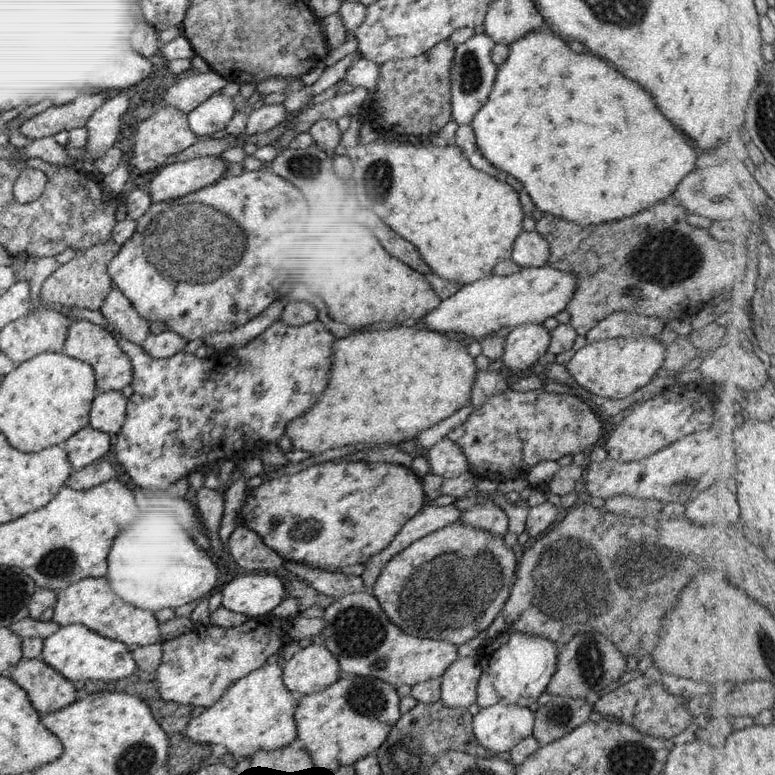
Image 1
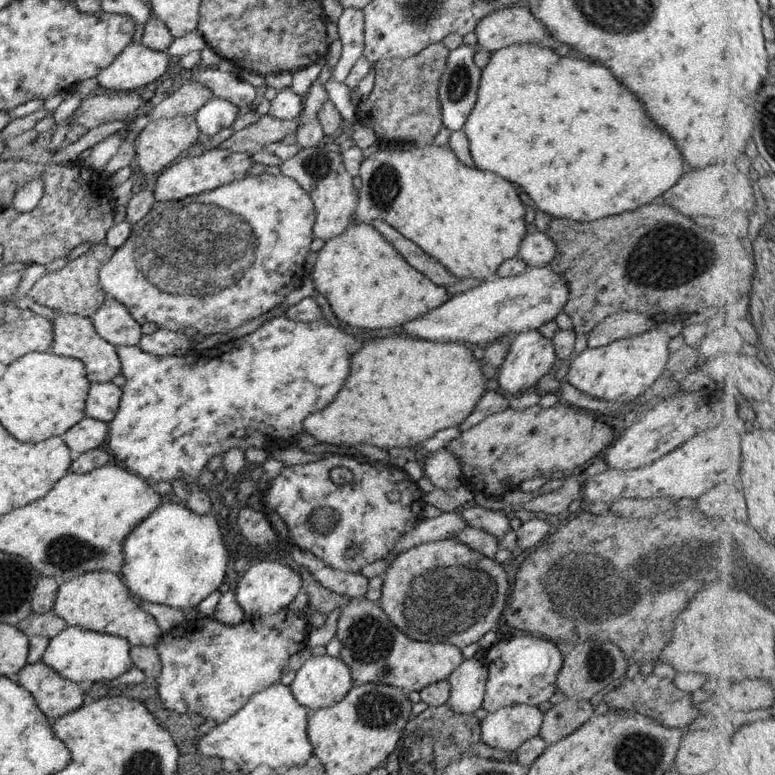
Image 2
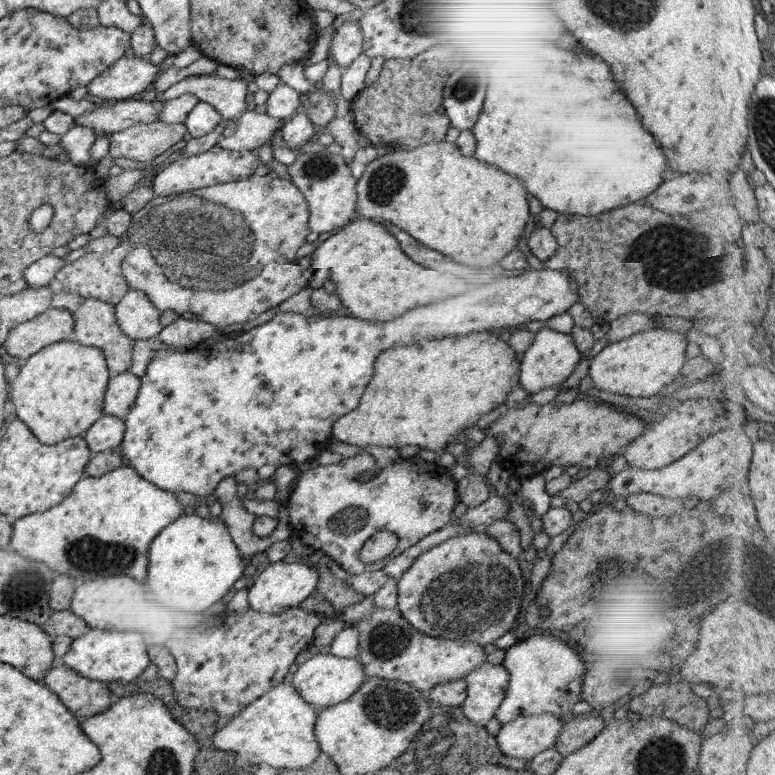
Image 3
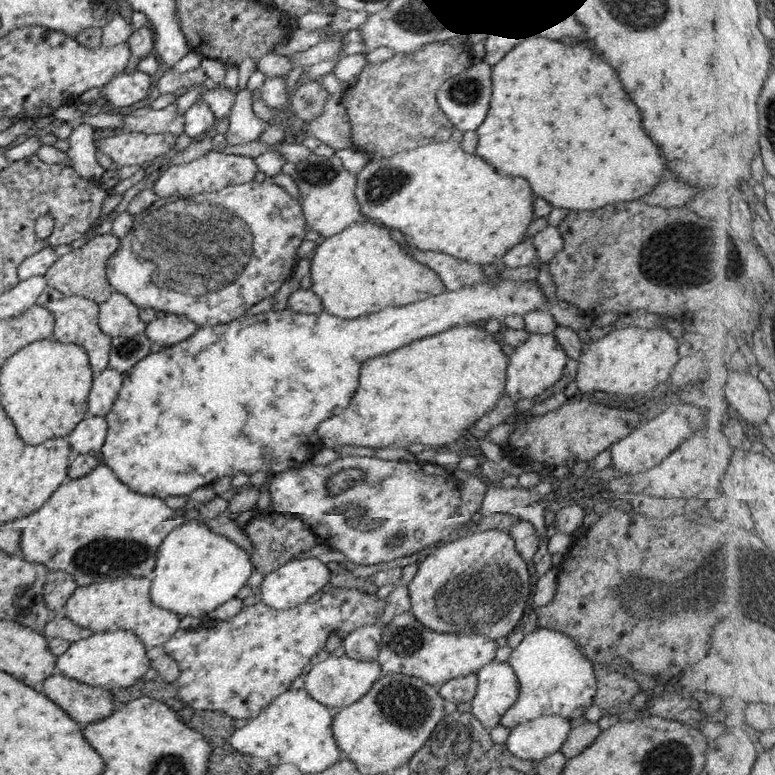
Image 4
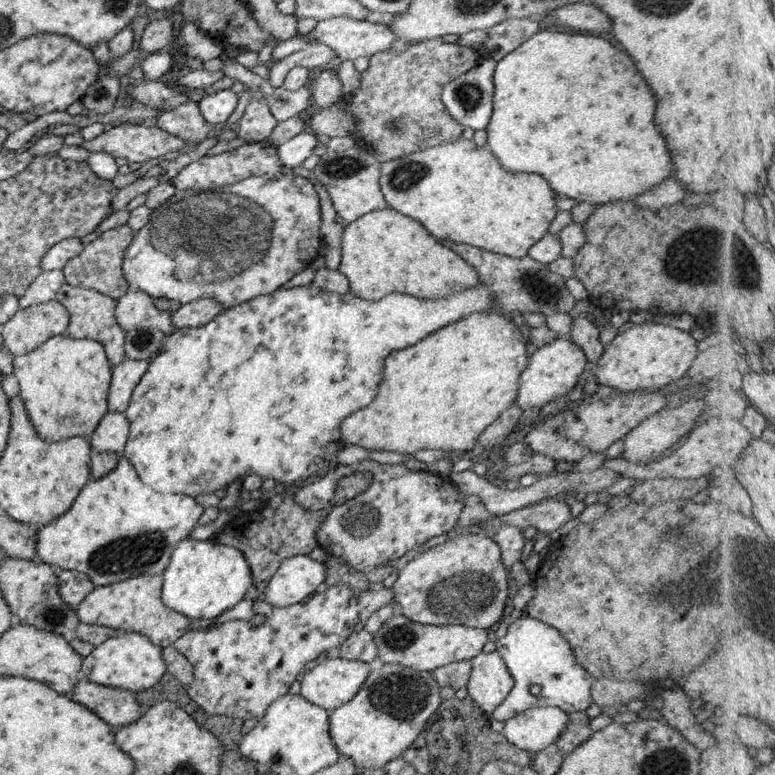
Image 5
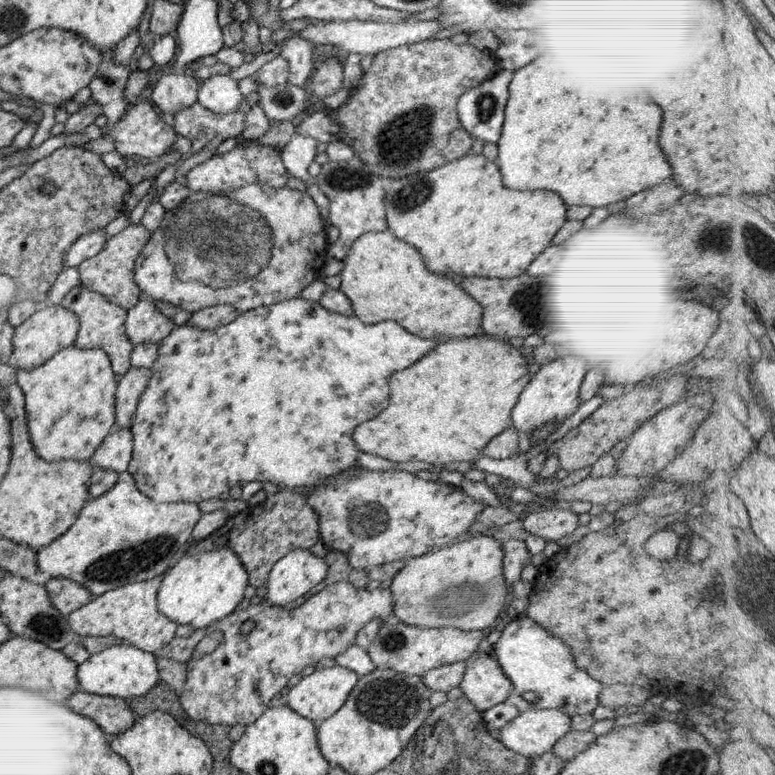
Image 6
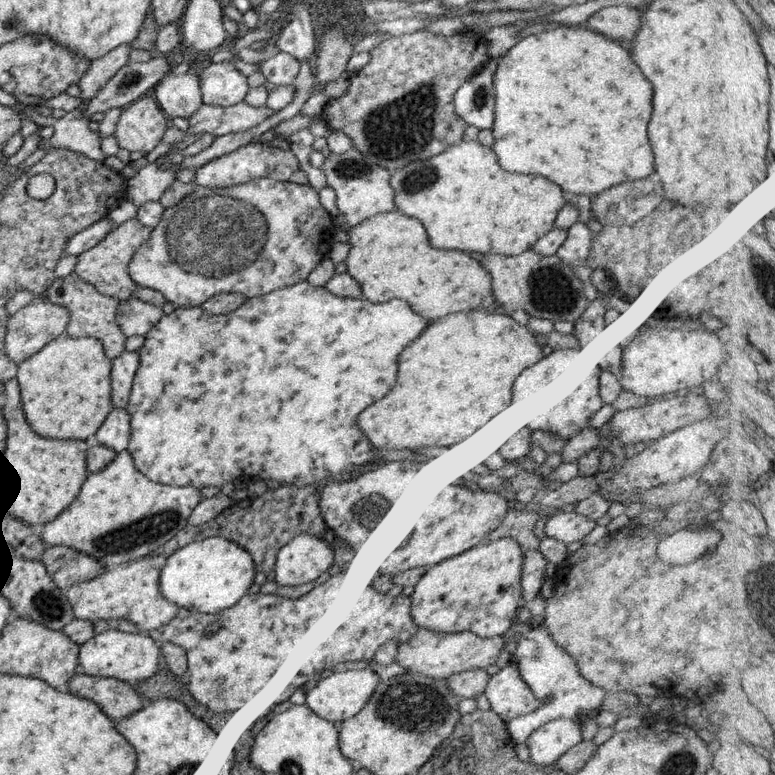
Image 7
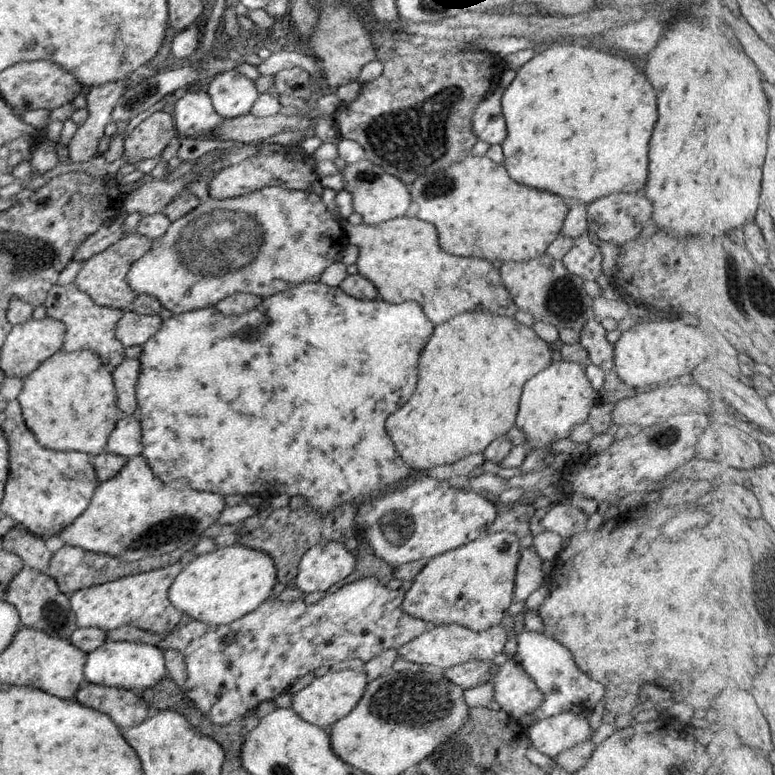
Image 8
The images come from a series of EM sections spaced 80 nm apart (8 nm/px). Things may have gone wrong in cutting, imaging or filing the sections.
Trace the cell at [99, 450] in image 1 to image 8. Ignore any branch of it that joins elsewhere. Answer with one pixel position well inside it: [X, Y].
[124, 442]

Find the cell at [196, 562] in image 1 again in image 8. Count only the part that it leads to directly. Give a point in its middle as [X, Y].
[222, 587]

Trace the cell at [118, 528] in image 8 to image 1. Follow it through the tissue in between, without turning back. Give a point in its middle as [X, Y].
[67, 542]

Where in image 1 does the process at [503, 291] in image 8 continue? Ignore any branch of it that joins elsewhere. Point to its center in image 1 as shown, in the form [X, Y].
[359, 281]

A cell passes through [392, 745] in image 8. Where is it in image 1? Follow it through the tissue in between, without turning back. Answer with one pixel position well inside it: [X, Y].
[350, 720]

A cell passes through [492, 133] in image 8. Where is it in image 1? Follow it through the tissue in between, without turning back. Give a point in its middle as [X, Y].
[472, 73]

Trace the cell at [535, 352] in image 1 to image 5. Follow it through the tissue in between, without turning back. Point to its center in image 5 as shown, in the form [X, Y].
[551, 373]

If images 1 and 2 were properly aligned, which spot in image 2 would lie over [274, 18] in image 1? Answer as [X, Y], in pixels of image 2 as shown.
[284, 14]

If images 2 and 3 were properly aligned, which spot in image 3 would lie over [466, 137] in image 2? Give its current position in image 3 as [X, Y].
[470, 132]

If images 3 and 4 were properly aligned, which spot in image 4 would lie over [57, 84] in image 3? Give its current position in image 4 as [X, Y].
[56, 93]

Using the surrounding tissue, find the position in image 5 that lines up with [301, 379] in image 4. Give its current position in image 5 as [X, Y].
[317, 368]

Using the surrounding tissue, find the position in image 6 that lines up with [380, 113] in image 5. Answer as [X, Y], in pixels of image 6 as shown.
[384, 118]

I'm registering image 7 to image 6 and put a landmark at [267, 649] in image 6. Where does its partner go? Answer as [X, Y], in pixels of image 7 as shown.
[267, 637]

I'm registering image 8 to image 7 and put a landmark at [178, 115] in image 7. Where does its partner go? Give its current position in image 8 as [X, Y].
[183, 127]

